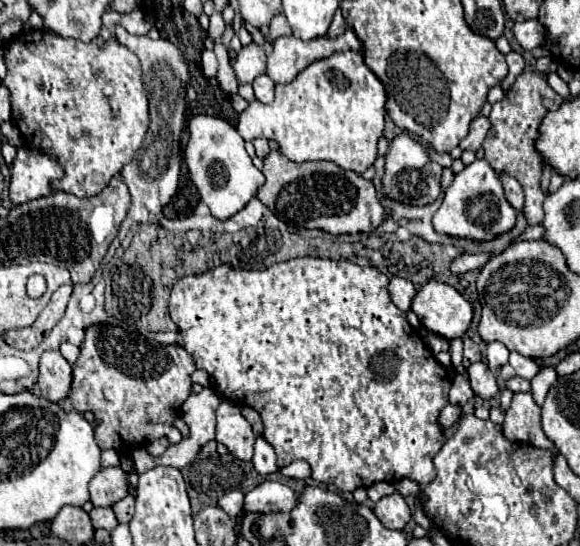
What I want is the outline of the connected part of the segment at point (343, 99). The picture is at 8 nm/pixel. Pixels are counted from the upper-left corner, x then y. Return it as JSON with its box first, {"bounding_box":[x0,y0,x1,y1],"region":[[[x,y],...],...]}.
{"bounding_box":[237,52,387,174],"region":[[[335,52],[331,54],[329,58],[321,58],[321,60],[315,60],[313,64],[309,64],[303,72],[297,74],[297,78],[289,84],[277,84],[275,86],[275,100],[271,104],[263,104],[259,100],[253,100],[241,114],[239,114],[239,124],[237,124],[237,130],[239,134],[245,138],[245,140],[255,140],[257,136],[263,136],[267,140],[277,140],[279,146],[283,148],[283,154],[293,160],[293,162],[311,162],[311,160],[331,160],[335,162],[337,166],[345,168],[345,170],[353,170],[357,174],[363,174],[377,158],[377,140],[383,136],[383,130],[385,130],[385,114],[387,114],[387,108],[385,108],[385,102],[387,102],[387,90],[385,86],[381,84],[379,78],[375,78],[375,74],[371,74],[371,70],[367,70],[367,64],[363,62],[363,54],[361,52]]]}

